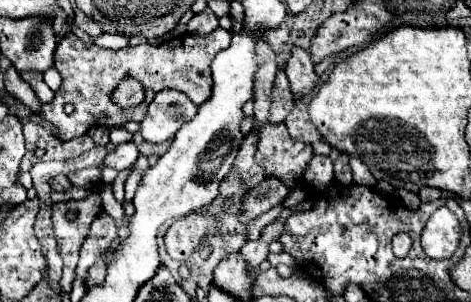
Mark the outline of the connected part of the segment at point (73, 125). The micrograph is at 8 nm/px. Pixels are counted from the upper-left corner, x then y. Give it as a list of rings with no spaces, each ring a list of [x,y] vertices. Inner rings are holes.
[[[218,27],[208,35],[182,35],[162,45],[138,45],[138,47],[124,47],[120,51],[100,49],[92,43],[80,41],[74,33],[68,33],[54,55],[54,67],[62,75],[62,87],[56,91],[54,99],[46,105],[40,105],[38,115],[48,123],[52,121],[58,129],[60,141],[70,141],[74,137],[84,135],[90,127],[120,127],[126,121],[140,121],[146,115],[146,109],[156,93],[164,89],[176,89],[188,95],[196,105],[204,103],[212,95],[212,71],[210,63],[212,57],[230,45],[232,33]],[[134,77],[146,89],[146,99],[136,109],[120,109],[110,101],[110,93],[114,87],[124,79]],[[72,103],[74,113],[66,115],[64,105]]]

